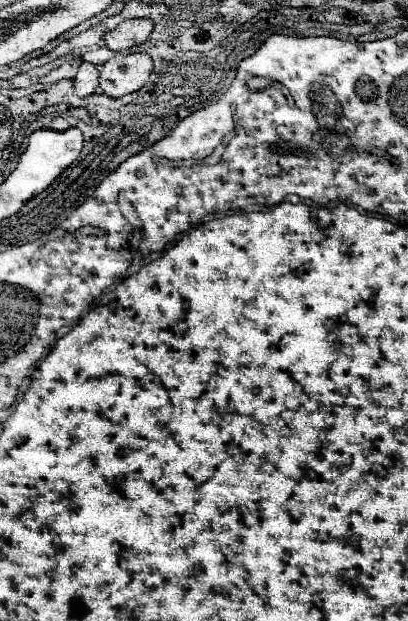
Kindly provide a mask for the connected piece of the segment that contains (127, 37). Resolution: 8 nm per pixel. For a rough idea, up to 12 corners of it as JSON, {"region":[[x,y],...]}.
{"region":[[150,19],[120,23],[104,35],[110,51],[128,51],[154,29]]}

